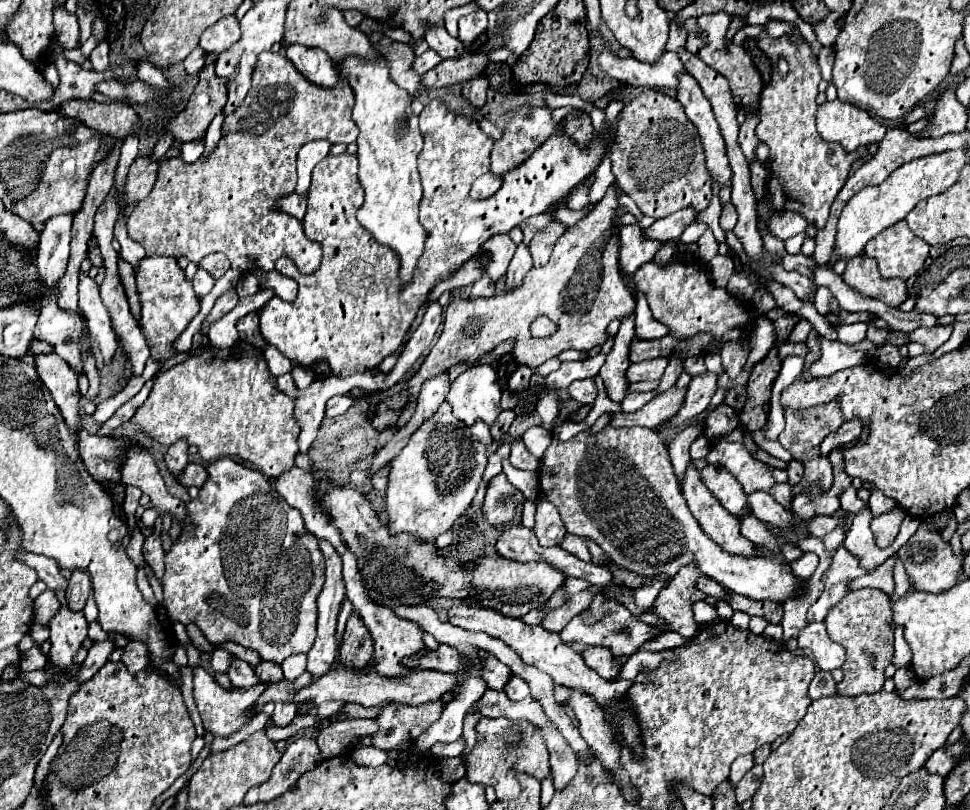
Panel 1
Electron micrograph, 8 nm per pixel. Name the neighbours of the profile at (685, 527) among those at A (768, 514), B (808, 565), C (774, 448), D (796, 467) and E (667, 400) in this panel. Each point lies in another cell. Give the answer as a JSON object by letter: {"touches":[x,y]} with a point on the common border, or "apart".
{"A":"apart","B":{"touches":[795,574]},"C":"apart","D":"apart","E":{"touches":[632,426]}}

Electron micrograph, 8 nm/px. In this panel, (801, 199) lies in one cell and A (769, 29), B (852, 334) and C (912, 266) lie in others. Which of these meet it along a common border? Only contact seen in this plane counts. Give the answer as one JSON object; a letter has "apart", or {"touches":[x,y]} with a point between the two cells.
{"A":{"touches":[782,36]},"B":"apart","C":"apart"}

